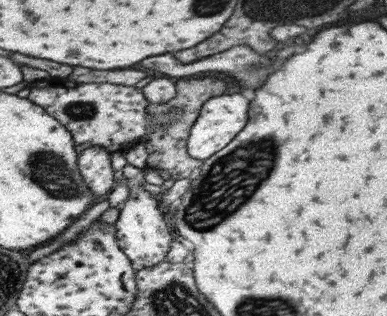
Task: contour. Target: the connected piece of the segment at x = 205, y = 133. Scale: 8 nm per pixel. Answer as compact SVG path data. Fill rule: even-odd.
M240 93L222 94L208 98L199 109L197 118L191 125L189 136L186 138L186 151L191 158L205 160L217 150L221 150L233 136L245 126L247 114L247 98Z

